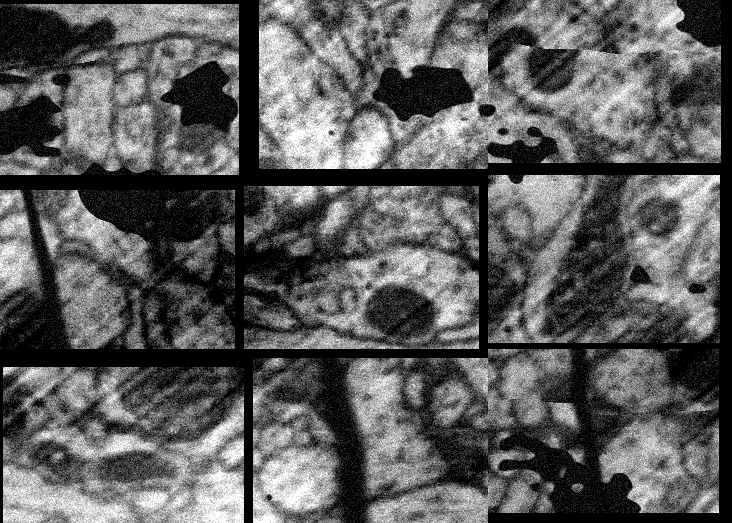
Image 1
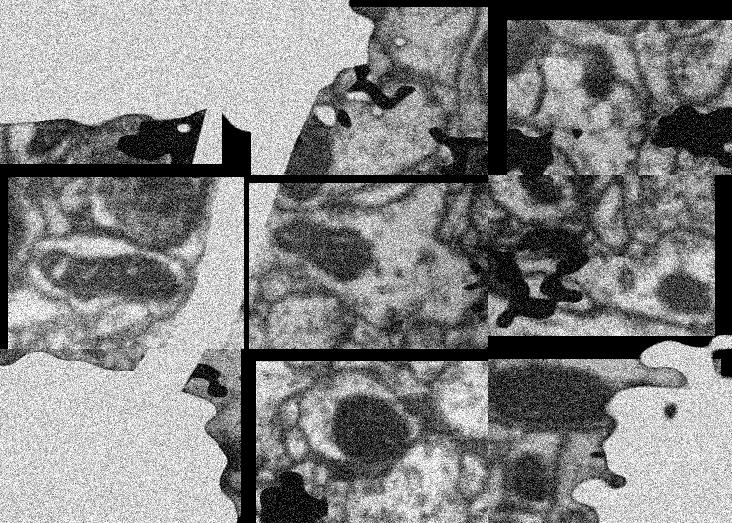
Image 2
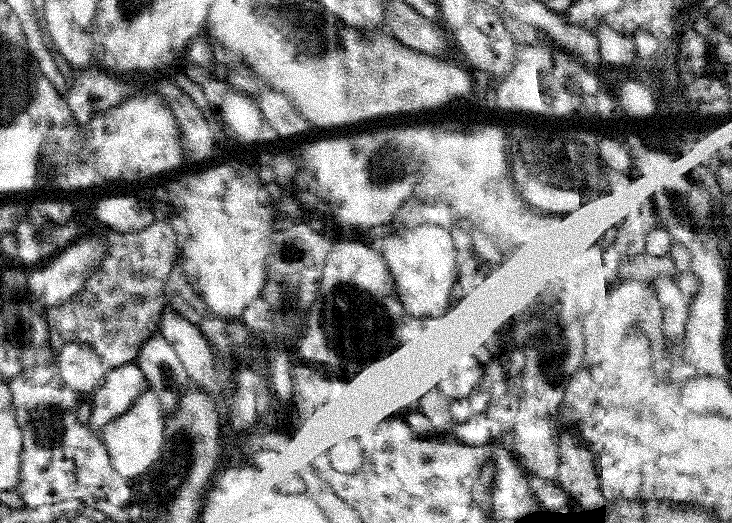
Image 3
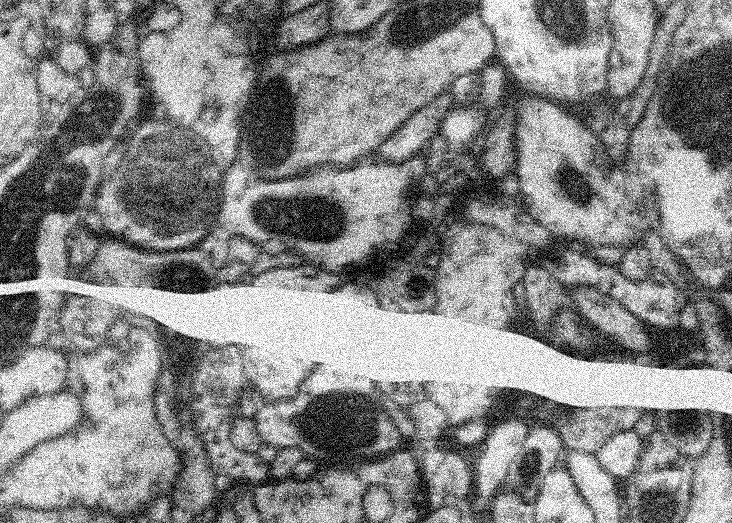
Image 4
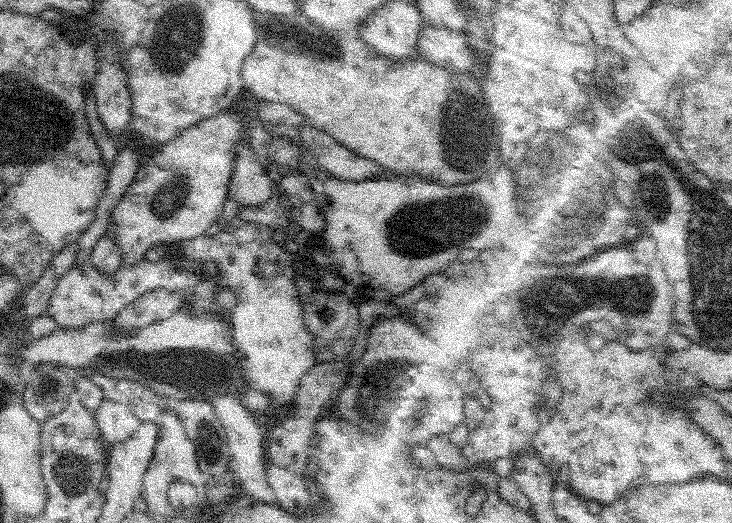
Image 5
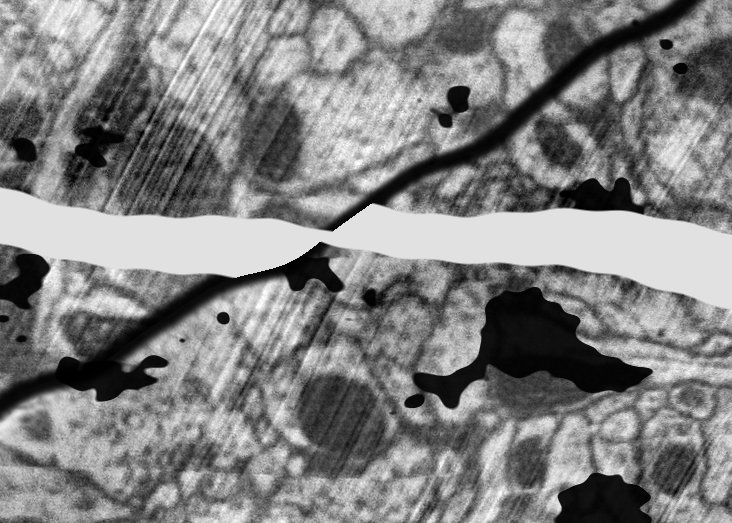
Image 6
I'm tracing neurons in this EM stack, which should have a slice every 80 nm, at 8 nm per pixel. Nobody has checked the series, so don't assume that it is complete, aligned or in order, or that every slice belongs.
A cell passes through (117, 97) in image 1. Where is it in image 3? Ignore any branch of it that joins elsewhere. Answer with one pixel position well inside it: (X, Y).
(79, 368)

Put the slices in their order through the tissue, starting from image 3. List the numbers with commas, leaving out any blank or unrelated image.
3, 4, 5, 6, 2, 1

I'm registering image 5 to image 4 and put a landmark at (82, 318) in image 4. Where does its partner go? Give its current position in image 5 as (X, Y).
(642, 320)

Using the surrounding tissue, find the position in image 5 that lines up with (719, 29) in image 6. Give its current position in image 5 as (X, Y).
(19, 75)

